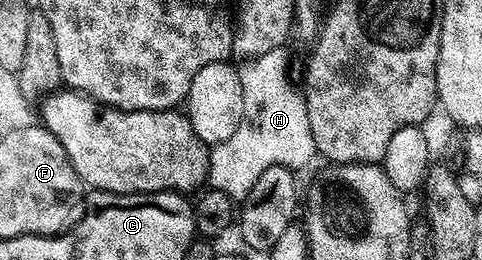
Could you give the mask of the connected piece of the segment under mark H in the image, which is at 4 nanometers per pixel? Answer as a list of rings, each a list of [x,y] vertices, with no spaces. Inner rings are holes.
[[[284,48],[267,51],[267,55],[252,58],[249,65],[240,66],[243,87],[243,119],[235,133],[226,142],[212,146],[209,154],[208,184],[214,189],[223,191],[234,203],[244,202],[249,196],[251,187],[255,187],[255,179],[267,171],[267,167],[288,165],[298,167],[305,165],[315,157],[317,148],[315,139],[311,139],[311,123],[307,123],[307,107],[302,90],[289,82],[289,57]]]

